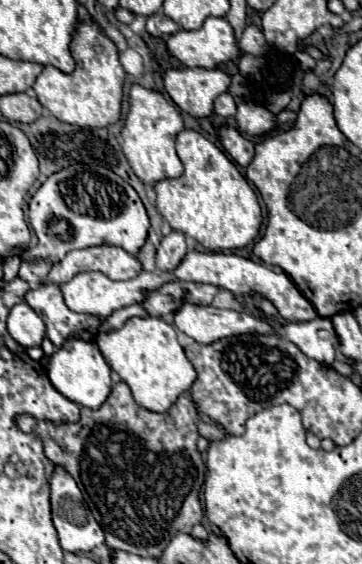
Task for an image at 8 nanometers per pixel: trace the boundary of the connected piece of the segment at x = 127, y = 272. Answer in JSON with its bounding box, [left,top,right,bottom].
[44,245,142,283]

